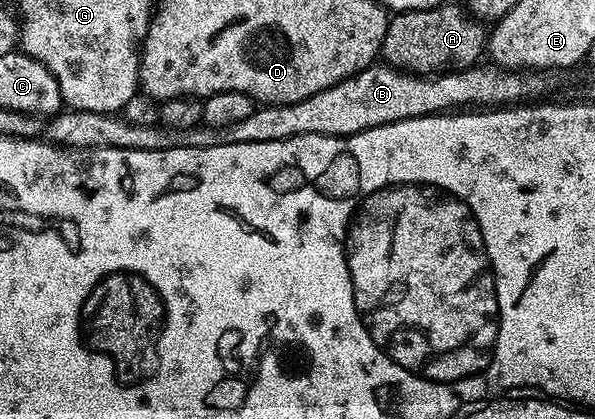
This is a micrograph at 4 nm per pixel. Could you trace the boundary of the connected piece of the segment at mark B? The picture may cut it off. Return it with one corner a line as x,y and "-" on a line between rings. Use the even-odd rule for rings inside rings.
373,65
365,71
359,71
348,79
343,79
338,85
316,93
314,97
306,97
306,101
298,101
290,105
260,105
256,112
238,125
229,127
191,127
190,129
174,129
163,125
134,125
119,114
86,113
71,109
61,110
59,115
53,115
46,123
46,139
49,143
57,143
60,147
74,149
142,149
143,151
161,151
171,147
209,147
219,143
257,143
258,141
282,141
299,135
353,135
378,125
393,123
399,119
413,119
423,115
438,115
451,112
453,109
468,109
473,105
490,109
495,105
514,105
519,101
528,101
531,95
548,97
560,83
561,76
554,71
507,71
504,67
495,65
477,65
467,67
464,71
445,71
439,75
414,75
410,71
402,71
399,67

